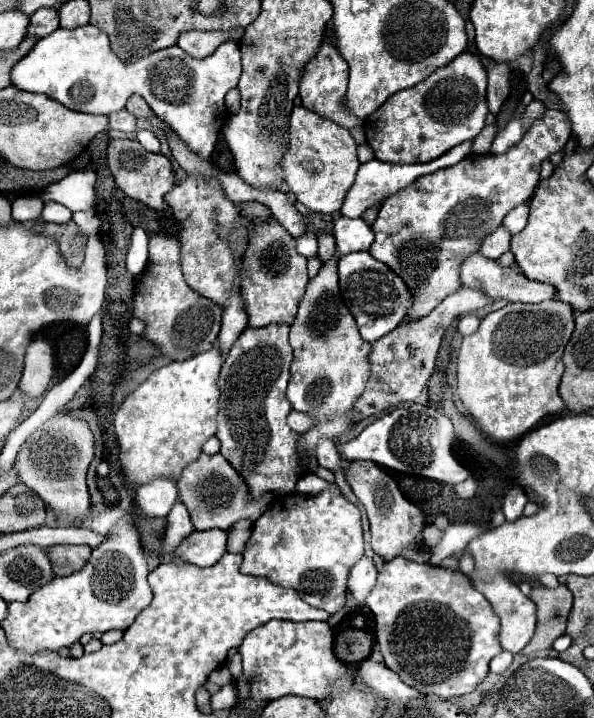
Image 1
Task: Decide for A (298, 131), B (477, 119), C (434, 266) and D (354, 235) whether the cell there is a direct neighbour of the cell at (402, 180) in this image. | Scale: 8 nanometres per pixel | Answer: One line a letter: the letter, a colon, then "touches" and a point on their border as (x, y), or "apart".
A: touches (349, 188)
B: touches (421, 162)
C: touches (424, 175)
D: touches (349, 217)

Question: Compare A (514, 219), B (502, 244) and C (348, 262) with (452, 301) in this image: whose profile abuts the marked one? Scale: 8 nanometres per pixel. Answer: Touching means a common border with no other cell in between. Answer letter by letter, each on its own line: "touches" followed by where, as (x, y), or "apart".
A: apart
B: apart
C: touches (387, 333)

